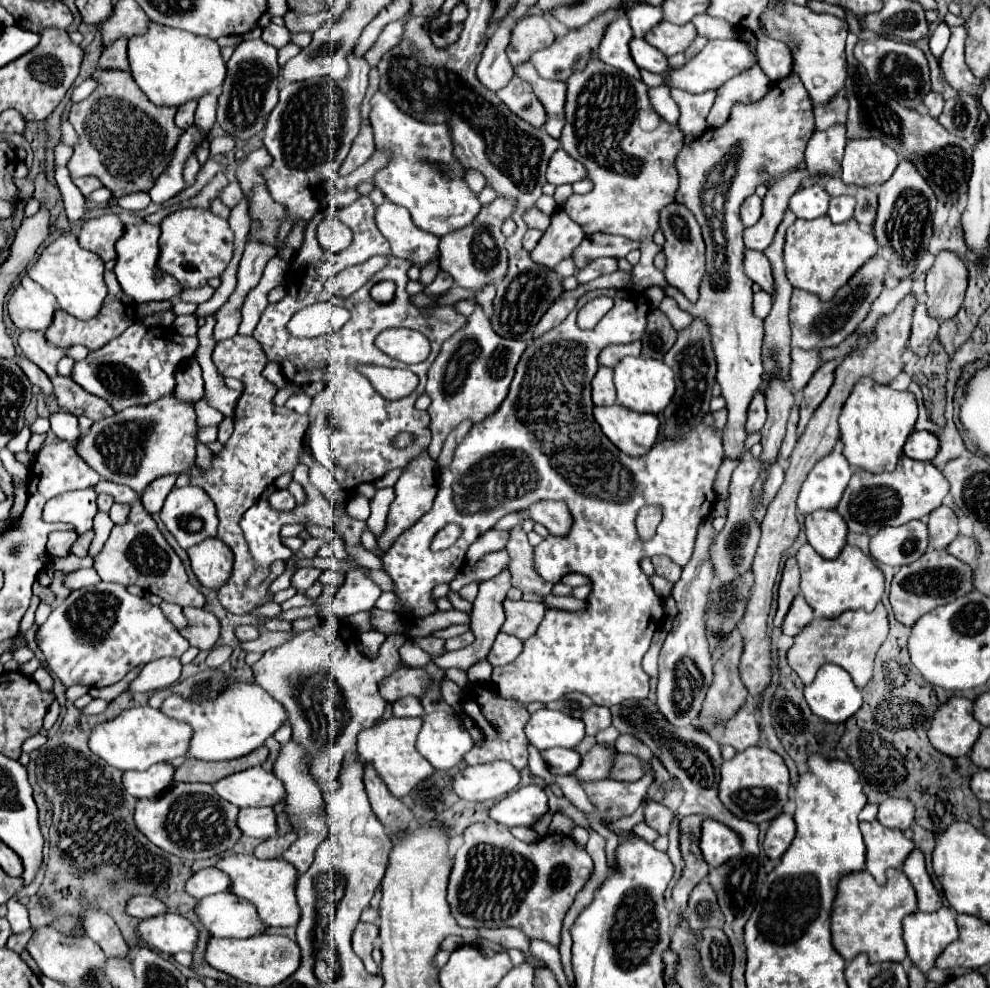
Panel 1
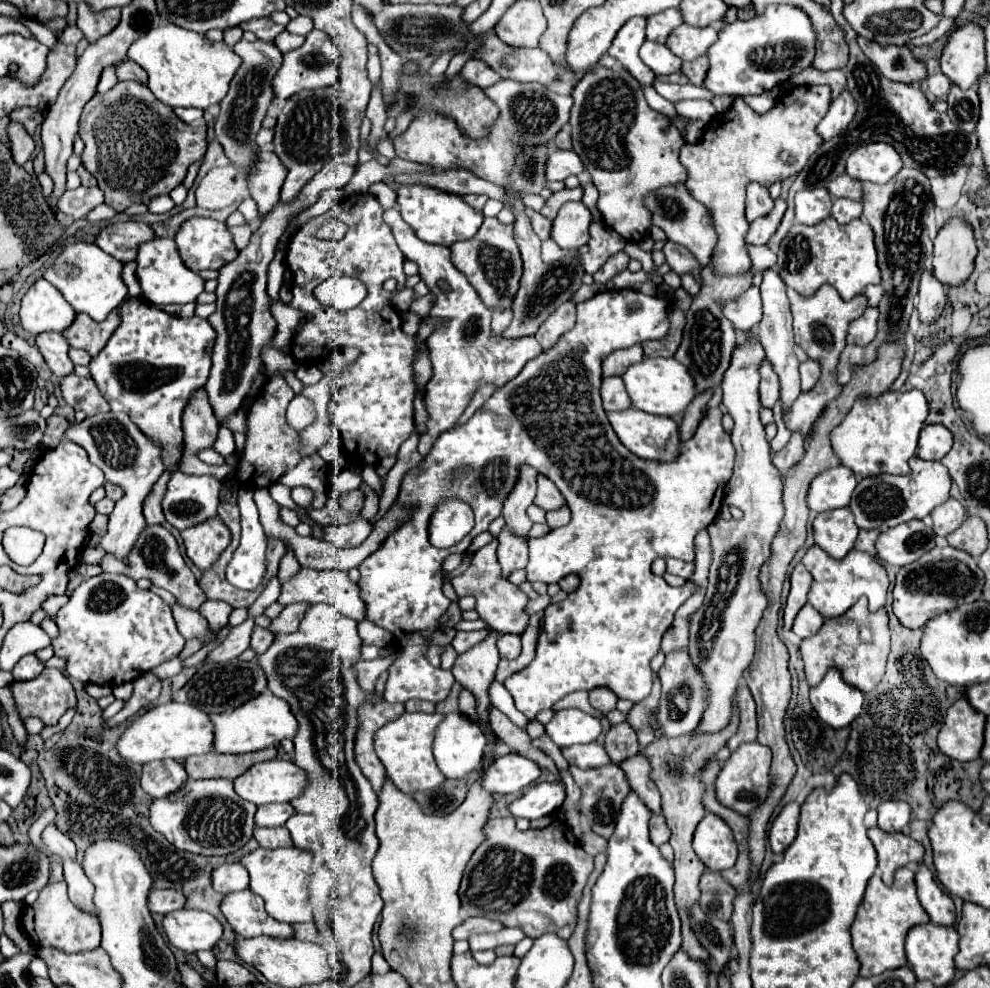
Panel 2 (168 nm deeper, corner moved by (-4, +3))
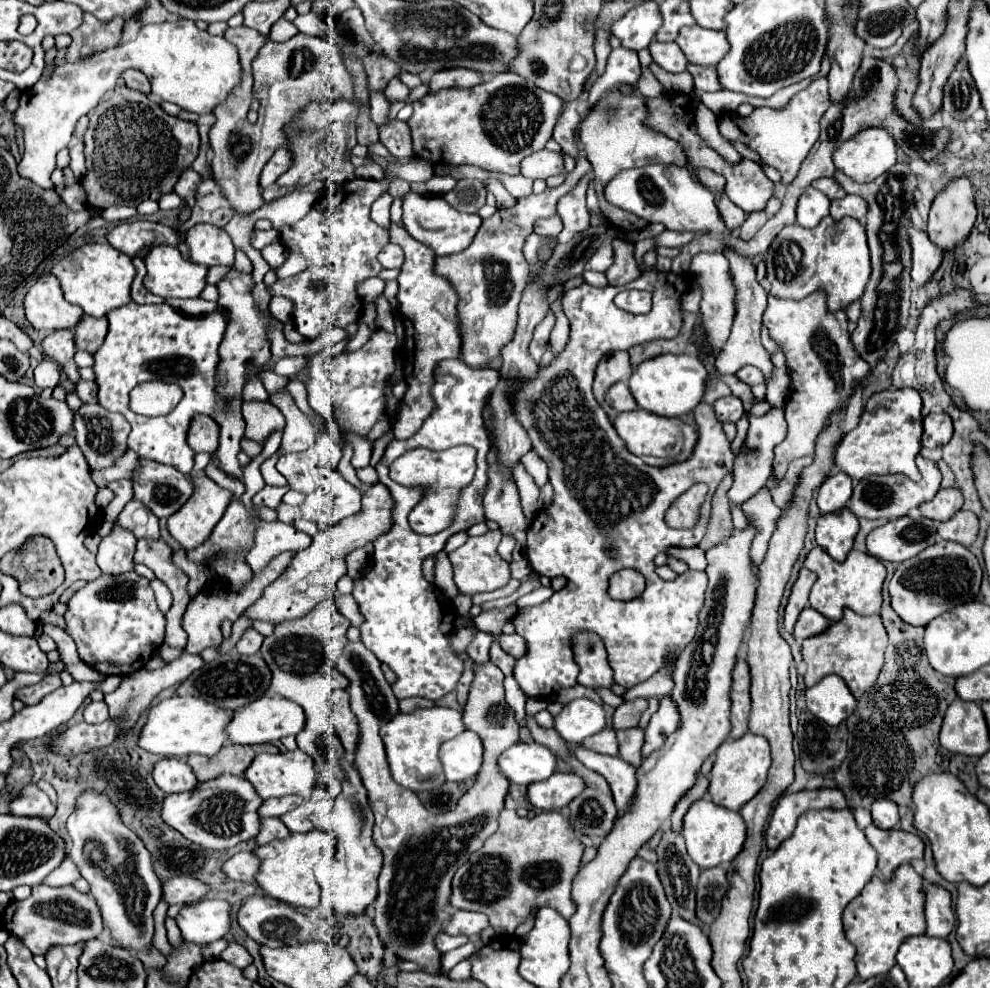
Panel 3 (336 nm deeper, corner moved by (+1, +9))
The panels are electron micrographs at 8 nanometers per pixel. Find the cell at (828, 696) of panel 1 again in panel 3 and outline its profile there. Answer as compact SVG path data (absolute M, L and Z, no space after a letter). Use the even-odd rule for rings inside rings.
M825 676L817 686L805 690L807 708L813 716L823 720L829 726L841 724L847 716L853 714L857 700L849 694L843 678L839 676Z

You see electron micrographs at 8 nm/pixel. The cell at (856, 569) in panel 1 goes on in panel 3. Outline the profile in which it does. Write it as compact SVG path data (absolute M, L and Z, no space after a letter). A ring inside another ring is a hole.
M815 546L805 560L805 568L813 570L817 574L817 582L813 584L811 596L809 596L809 604L821 612L825 618L829 618L831 622L837 622L843 618L843 608L851 608L857 614L863 616L871 616L871 614L879 614L881 604L883 604L883 596L881 596L881 586L885 580L885 566L865 554L865 552L857 552L851 550L845 562L835 562L823 548Z

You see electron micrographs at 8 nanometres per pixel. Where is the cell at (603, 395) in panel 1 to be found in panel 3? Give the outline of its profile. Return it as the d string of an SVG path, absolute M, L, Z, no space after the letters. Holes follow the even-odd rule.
M617 382L611 386L607 392L607 402L617 410L617 412L627 412L627 410L637 410L637 402L625 382Z

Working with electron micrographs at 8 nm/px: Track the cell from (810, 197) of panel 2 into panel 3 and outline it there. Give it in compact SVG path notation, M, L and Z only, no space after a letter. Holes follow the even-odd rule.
M809 186L809 190L805 190L797 204L797 224L805 228L815 228L825 216L829 216L829 204L831 202L829 198L825 198L825 194Z

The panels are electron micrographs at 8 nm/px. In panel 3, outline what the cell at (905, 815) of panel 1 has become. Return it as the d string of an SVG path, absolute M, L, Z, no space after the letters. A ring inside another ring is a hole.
M879 798L871 806L873 824L881 830L893 830L899 824L899 810L895 802L889 802L889 798Z

